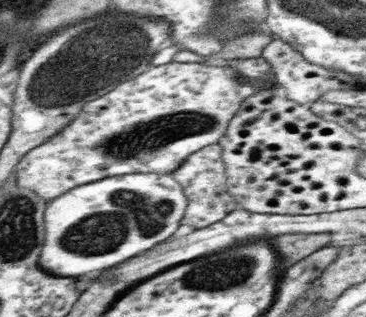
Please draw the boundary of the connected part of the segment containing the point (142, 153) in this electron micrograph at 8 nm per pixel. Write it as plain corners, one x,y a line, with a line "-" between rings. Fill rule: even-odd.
169,62
167,65
153,66
151,65
147,71
143,74
137,75
136,78
125,81
119,86
115,87
113,91
109,91
105,95
98,97
96,100
89,101
83,106
80,113
73,120
73,123
69,123
69,126
64,127
59,134
53,135
53,139
49,139
47,143
41,143
39,147
32,150
31,153
24,155
21,158
20,165
17,166
17,180
16,183
21,187
27,187
31,191
35,191
35,196
44,196
45,200
52,201
55,197
71,191
73,187
79,187
79,185
85,185
85,183
93,183
93,181
99,181
105,179
105,177
113,177
113,175
125,175
132,173
171,173
175,171
181,164
192,154
207,145
217,144
220,138
223,137
228,131
229,122
239,113
243,106
243,97
239,96
237,92
238,83
236,80
231,80
225,75
223,66
211,66
207,63
196,62

